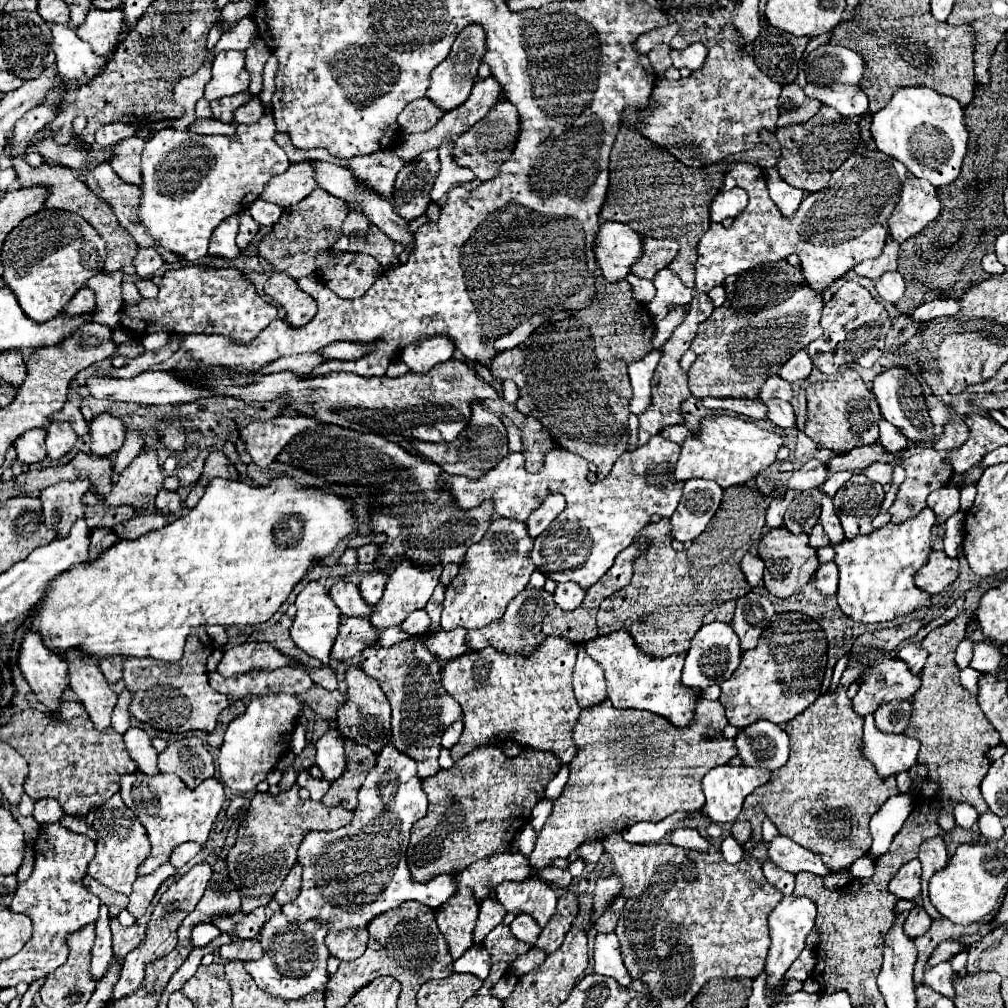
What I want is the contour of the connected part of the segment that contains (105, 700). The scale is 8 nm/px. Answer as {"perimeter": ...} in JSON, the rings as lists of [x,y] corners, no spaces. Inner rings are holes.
{"perimeter":[[[75,647],[61,653],[61,657],[67,663],[69,687],[85,705],[95,727],[97,729],[111,727],[111,711],[115,707],[117,693],[107,685],[95,659],[87,657],[81,649]]]}

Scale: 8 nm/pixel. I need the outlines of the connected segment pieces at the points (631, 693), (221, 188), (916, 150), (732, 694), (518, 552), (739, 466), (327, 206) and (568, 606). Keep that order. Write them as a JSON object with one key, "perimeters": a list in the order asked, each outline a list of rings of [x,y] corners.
{"perimeters":[[[[625,629],[599,635],[587,641],[585,647],[587,653],[605,669],[607,695],[617,709],[645,709],[669,719],[677,727],[689,725],[697,693],[689,687],[683,687],[681,683],[681,665],[685,659],[683,655],[669,655],[667,659],[649,657],[635,647],[631,635]]],[[[265,113],[255,125],[237,125],[235,139],[223,135],[197,135],[191,131],[179,133],[175,129],[157,131],[147,139],[145,151],[141,155],[141,203],[137,215],[145,231],[157,241],[157,245],[185,261],[197,261],[199,257],[205,257],[213,229],[225,217],[249,209],[249,205],[261,195],[261,189],[269,177],[283,173],[289,167],[289,159],[285,151],[273,141],[273,135],[275,121],[269,113]]],[[[929,87],[897,89],[889,105],[873,115],[871,135],[881,153],[895,157],[909,173],[927,179],[933,187],[951,185],[959,177],[969,139],[961,105]]],[[[815,623],[815,629],[765,635],[755,649],[749,649],[741,657],[741,665],[721,685],[721,705],[725,707],[727,721],[739,729],[757,721],[769,719],[771,723],[787,723],[795,715],[803,713],[821,693],[821,681],[825,673],[827,639],[823,629]]],[[[505,517],[491,521],[485,537],[467,549],[459,573],[445,587],[441,629],[477,629],[503,617],[509,601],[527,587],[529,577],[535,571],[535,563],[529,557],[531,549],[533,539],[529,537],[525,523]]],[[[711,415],[701,421],[699,435],[687,439],[681,445],[681,455],[675,467],[675,479],[677,481],[687,481],[693,477],[711,479],[719,483],[723,489],[739,485],[763,473],[775,461],[775,453],[779,451],[779,447],[781,437],[773,431],[761,429],[755,423],[747,423],[743,419],[727,415]]],[[[315,189],[297,205],[283,209],[283,215],[273,225],[273,231],[265,235],[259,243],[259,255],[271,261],[275,265],[275,271],[283,271],[293,279],[311,275],[315,273],[315,255],[335,245],[337,237],[341,235],[341,223],[347,217],[347,213],[349,207],[345,201],[325,193],[323,189]]],[[[573,581],[571,583],[559,583],[557,589],[555,589],[555,593],[553,593],[555,603],[561,609],[565,609],[565,611],[571,611],[571,609],[579,607],[581,601],[583,601],[583,597],[585,597],[585,591],[577,583],[573,583]]]]}

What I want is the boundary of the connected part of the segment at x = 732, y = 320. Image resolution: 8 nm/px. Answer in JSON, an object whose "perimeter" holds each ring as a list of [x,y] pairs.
{"perimeter":[[[807,283],[801,285],[789,299],[781,301],[775,307],[759,309],[757,313],[733,313],[729,309],[729,299],[733,291],[727,289],[727,301],[711,313],[707,321],[703,321],[697,329],[697,335],[691,343],[691,351],[697,355],[691,371],[689,371],[689,389],[695,397],[757,397],[759,387],[767,377],[777,375],[779,367],[797,351],[805,349],[811,341],[815,341],[823,331],[819,327],[819,317],[823,309],[823,299],[817,291],[813,291]]]}

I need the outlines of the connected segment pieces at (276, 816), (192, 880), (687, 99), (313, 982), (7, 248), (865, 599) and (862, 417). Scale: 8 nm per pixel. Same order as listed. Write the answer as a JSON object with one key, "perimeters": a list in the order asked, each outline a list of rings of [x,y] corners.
{"perimeters":[[[[293,785],[289,791],[281,791],[277,795],[271,793],[255,793],[255,797],[251,799],[251,805],[245,811],[245,817],[237,829],[237,841],[235,845],[229,849],[227,853],[227,869],[229,869],[229,877],[235,885],[277,885],[275,891],[279,889],[279,885],[283,883],[283,879],[287,877],[289,869],[297,863],[297,845],[301,843],[301,837],[311,831],[311,829],[339,829],[343,825],[347,825],[353,819],[353,811],[341,809],[341,807],[325,807],[317,801],[301,801],[299,795],[299,785]]],[[[197,863],[183,877],[179,877],[179,881],[175,885],[171,885],[163,893],[161,901],[153,909],[151,919],[147,923],[147,935],[145,935],[145,939],[133,951],[129,951],[127,957],[125,957],[125,961],[123,961],[123,971],[121,971],[121,977],[119,977],[117,985],[115,985],[115,991],[113,991],[111,999],[119,999],[119,997],[125,997],[125,995],[133,993],[141,985],[141,981],[143,981],[145,965],[151,963],[151,961],[155,961],[155,959],[159,959],[159,957],[163,957],[163,955],[167,955],[177,945],[177,927],[181,925],[181,921],[199,903],[199,899],[201,899],[201,895],[205,891],[205,885],[207,885],[207,881],[211,877],[211,873],[213,871],[211,871],[211,865],[209,863]]],[[[721,41],[709,49],[705,65],[687,79],[657,81],[651,95],[655,111],[643,123],[635,119],[637,109],[627,109],[623,119],[653,143],[673,153],[683,165],[705,167],[757,145],[761,129],[771,133],[777,131],[777,99],[781,89],[779,83],[771,81],[755,65],[753,55],[749,55],[747,49],[741,49],[731,41]]],[[[283,913],[273,915],[259,933],[261,945],[265,949],[263,959],[247,961],[245,969],[263,991],[275,997],[299,999],[311,991],[325,991],[325,985],[329,979],[327,969],[325,969],[327,959],[329,959],[329,951],[323,943],[325,935],[327,935],[325,927],[317,925],[317,921],[293,925],[285,919]]],[[[43,209],[21,221],[5,239],[1,251],[3,281],[15,293],[21,309],[37,323],[53,319],[71,297],[105,263],[105,241],[79,215],[57,209]]],[[[925,507],[917,517],[911,517],[901,525],[887,523],[869,535],[857,535],[851,541],[845,539],[839,545],[833,545],[835,563],[839,567],[837,603],[841,611],[853,621],[879,623],[929,605],[929,595],[915,587],[913,575],[925,563],[925,555],[931,549],[933,523],[935,513]]],[[[847,369],[839,379],[835,381],[819,381],[807,387],[807,423],[805,423],[805,433],[819,443],[821,447],[833,451],[833,453],[847,453],[857,445],[867,445],[867,443],[875,443],[879,439],[879,419],[881,419],[881,411],[879,405],[873,397],[873,393],[867,389],[867,385],[863,383],[863,379],[859,377],[859,373],[855,369]]]]}

